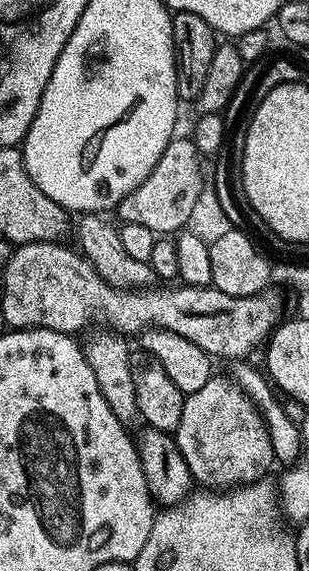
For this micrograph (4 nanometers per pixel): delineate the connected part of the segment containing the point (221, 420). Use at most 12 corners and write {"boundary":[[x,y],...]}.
{"boundary":[[226,378],[185,395],[177,447],[202,488],[275,461],[257,405]]}

